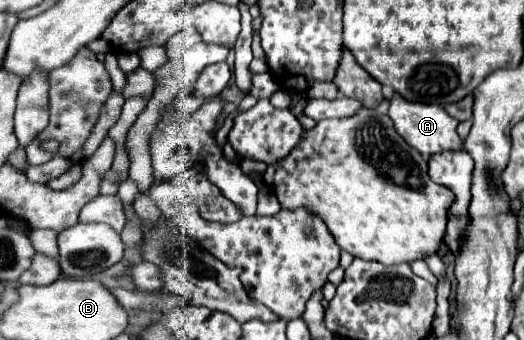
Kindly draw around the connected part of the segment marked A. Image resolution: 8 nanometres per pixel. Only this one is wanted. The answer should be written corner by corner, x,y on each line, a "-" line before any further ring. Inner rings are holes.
394,93
390,99
390,109
388,109
390,119
394,121
394,129
404,137
404,141
420,151
424,157
430,157
434,153
450,151
450,149
462,149
462,141
456,133
458,121
450,117
442,107
432,105
432,103
418,103
418,101
406,101
402,95

